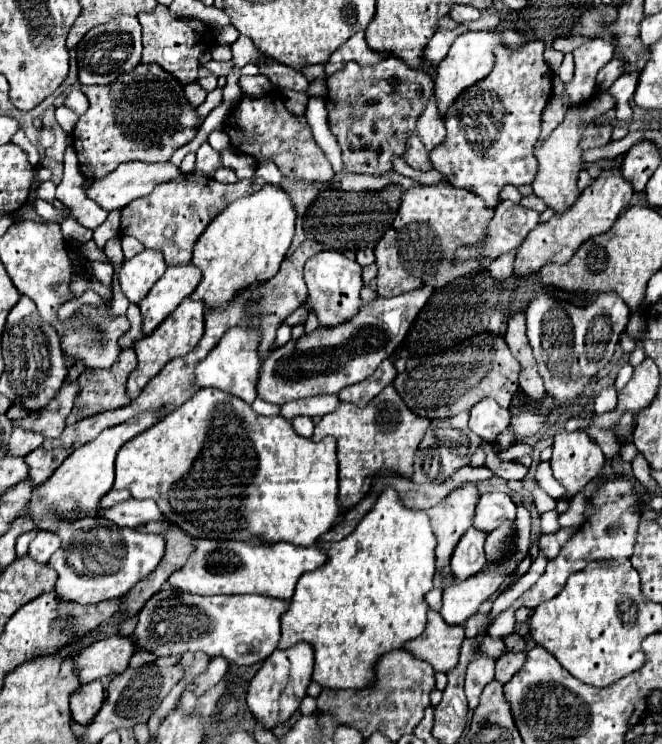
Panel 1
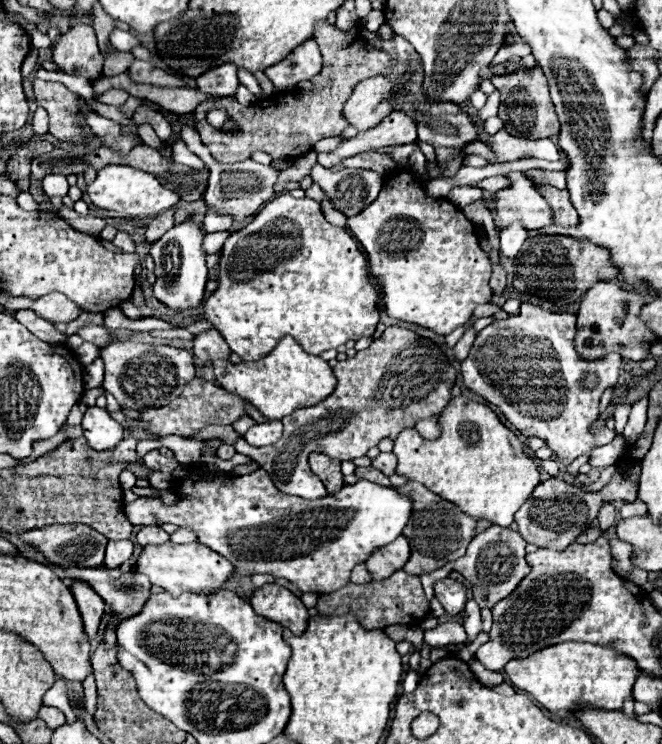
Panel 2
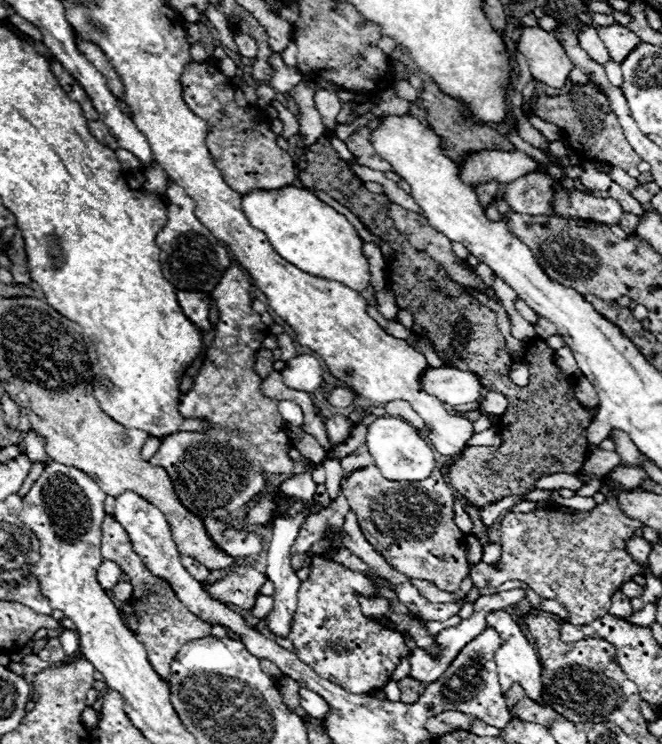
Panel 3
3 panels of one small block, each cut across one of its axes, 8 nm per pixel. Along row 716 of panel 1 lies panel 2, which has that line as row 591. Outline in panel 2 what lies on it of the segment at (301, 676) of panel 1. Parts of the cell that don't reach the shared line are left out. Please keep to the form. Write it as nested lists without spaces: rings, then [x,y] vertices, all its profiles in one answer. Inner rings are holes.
[[[266,584],[262,588],[258,588],[252,598],[250,604],[254,608],[256,614],[270,618],[278,624],[282,624],[284,628],[292,630],[292,634],[302,634],[308,626],[308,610],[302,604],[300,598],[296,598],[290,590],[276,586],[276,584]]]

